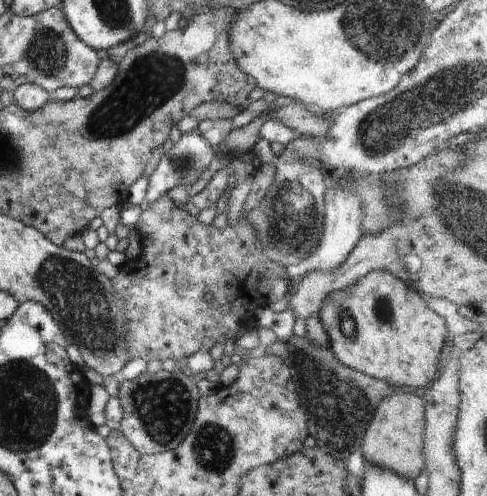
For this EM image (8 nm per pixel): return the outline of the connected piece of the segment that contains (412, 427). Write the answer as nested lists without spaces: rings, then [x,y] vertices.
[[[412,392],[390,393],[380,401],[363,436],[361,449],[364,460],[413,480],[425,469],[424,427],[423,397]]]

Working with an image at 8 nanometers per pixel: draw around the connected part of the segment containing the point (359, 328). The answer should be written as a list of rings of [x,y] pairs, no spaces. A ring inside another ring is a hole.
[[[373,270],[356,282],[353,287],[334,291],[328,295],[319,310],[319,317],[329,338],[329,348],[347,367],[387,382],[391,387],[414,386],[425,388],[437,379],[443,359],[440,353],[450,344],[447,324],[426,302],[418,291],[392,273]]]

